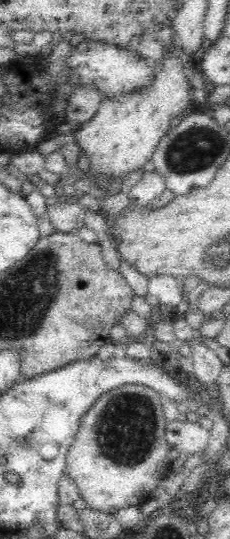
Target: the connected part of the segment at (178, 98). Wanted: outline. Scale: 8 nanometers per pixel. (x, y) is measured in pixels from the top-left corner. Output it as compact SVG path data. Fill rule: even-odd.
M181 46L179 52L174 50L166 54L159 65L154 65L155 78L145 90L132 90L111 98L104 96L94 117L79 127L75 143L90 158L92 171L88 173L99 173L115 181L110 180L109 188L102 189L108 195L118 193L128 174L142 168L151 159L156 146L168 131L169 121L193 106L190 99L192 87L184 74L184 67L190 61Z

